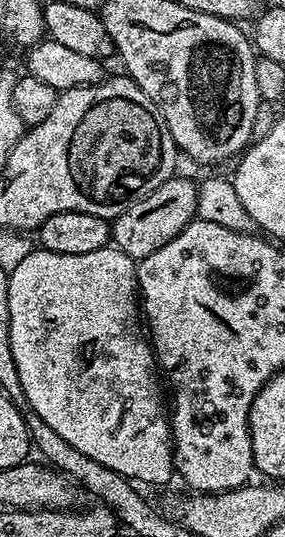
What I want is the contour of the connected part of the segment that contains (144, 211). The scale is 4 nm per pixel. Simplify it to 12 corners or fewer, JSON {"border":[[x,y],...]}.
{"border":[[172,176],[111,224],[136,262],[196,219],[195,180]]}

